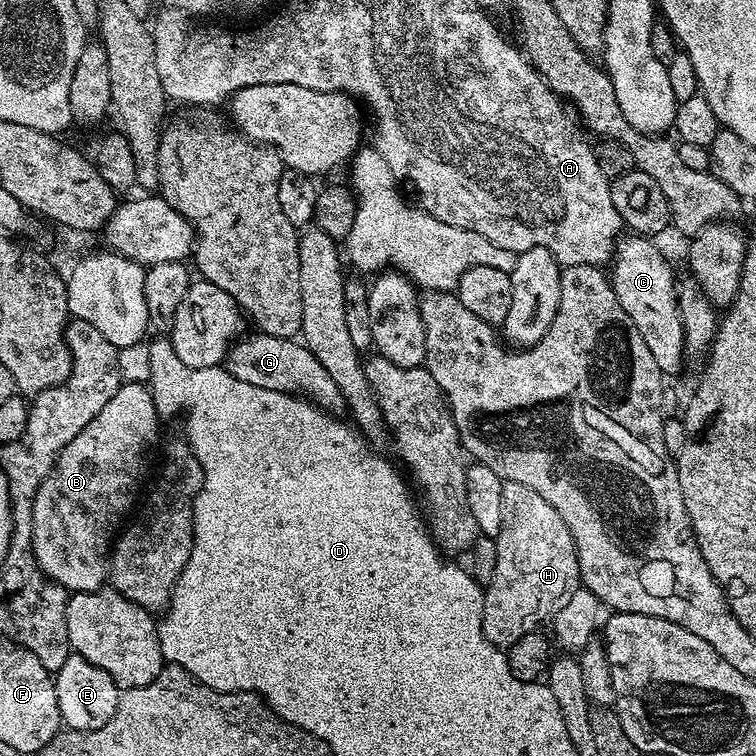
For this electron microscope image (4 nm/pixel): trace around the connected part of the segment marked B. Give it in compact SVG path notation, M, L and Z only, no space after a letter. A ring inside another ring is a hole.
M121 383L114 398L110 398L100 413L62 449L52 473L44 479L38 490L36 525L32 527L36 561L48 579L62 585L69 593L93 592L95 588L105 587L114 537L125 523L124 515L136 500L140 463L148 447L155 442L156 431L160 428L160 416L156 413L156 400L152 395L153 389L143 383Z

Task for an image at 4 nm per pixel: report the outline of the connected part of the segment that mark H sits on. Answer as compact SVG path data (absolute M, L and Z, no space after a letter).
M504 481L502 486L502 526L500 533L494 538L498 546L498 563L494 565L494 574L484 588L484 613L482 614L482 630L484 639L489 645L497 644L500 650L506 650L522 634L530 634L541 627L540 623L551 621L560 611L577 588L581 587L580 567L576 557L574 538L570 538L570 530L566 530L566 522L530 486L522 486L522 482Z

